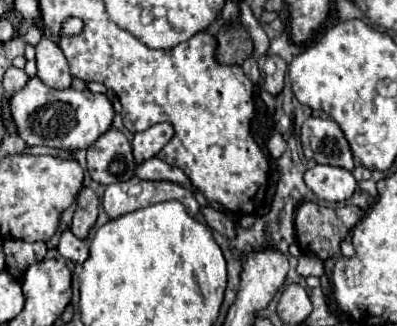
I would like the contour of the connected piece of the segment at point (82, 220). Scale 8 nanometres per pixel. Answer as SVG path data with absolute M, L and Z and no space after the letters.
M83 188L79 192L79 198L77 198L77 210L75 210L75 216L73 216L73 234L81 240L85 240L89 236L89 230L93 228L95 220L97 220L97 214L99 214L99 198L97 194L91 190L91 188Z

